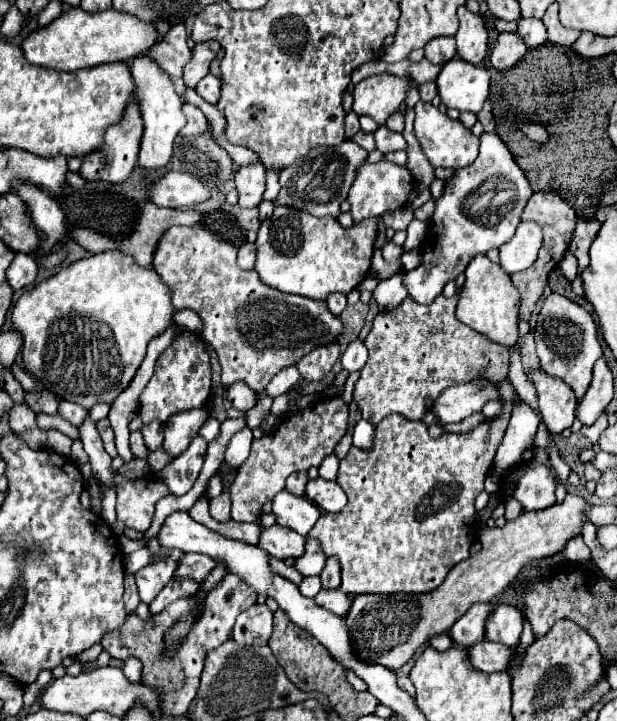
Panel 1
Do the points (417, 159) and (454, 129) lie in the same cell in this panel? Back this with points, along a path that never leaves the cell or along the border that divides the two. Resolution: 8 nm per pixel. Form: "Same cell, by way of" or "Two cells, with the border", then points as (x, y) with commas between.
Two cells, with the border (414, 109), (415, 137), (417, 138), (417, 141), (420, 143), (423, 153), (427, 156), (429, 163), (434, 168)

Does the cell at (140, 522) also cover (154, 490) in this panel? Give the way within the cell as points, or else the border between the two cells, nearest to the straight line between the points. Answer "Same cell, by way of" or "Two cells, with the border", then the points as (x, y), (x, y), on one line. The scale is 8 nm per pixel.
Same cell, by way of (137, 514)

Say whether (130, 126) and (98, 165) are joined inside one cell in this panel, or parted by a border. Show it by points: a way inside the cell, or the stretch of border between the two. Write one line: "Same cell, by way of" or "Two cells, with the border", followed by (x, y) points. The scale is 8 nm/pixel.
Same cell, by way of (112, 146)

